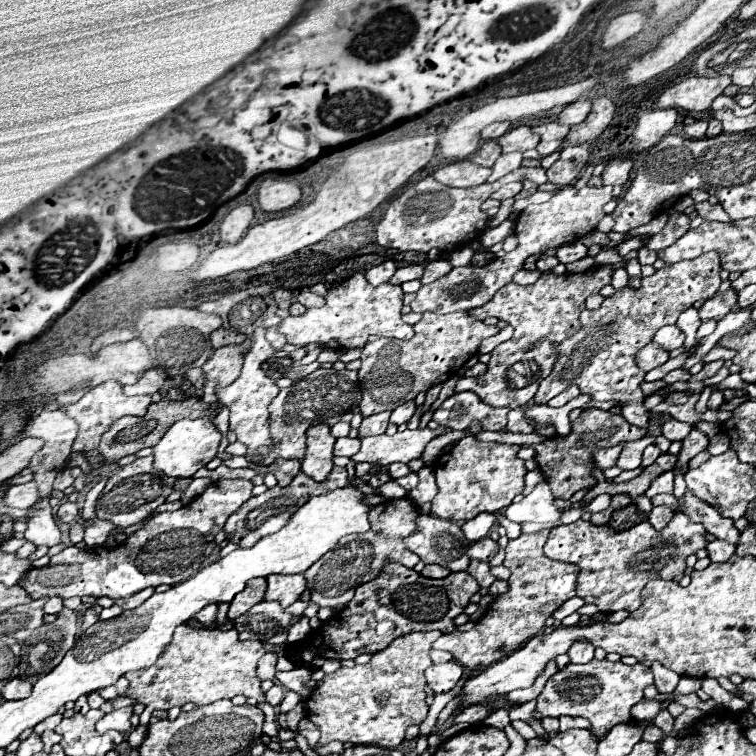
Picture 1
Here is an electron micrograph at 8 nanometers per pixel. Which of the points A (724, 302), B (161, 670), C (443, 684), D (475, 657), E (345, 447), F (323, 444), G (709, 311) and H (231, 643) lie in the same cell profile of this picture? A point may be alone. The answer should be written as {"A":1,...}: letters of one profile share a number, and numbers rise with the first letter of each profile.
{"A":1,"B":2,"C":3,"D":4,"E":5,"F":6,"G":1,"H":2}

